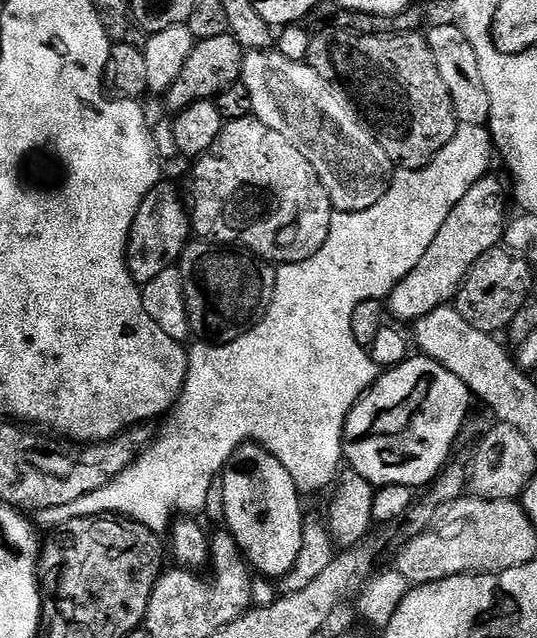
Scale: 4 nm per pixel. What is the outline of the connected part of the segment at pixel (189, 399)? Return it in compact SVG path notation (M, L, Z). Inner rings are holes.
M460 123L454 137L449 141L449 145L445 145L445 149L441 149L441 153L437 153L434 161L427 163L416 171L400 170L395 173L399 175L392 174L387 184L387 191L381 197L381 201L377 201L377 205L373 205L364 211L341 211L332 214L327 240L323 242L321 247L305 261L284 263L276 270L275 289L270 296L267 310L264 311L262 319L250 331L247 331L241 337L237 337L231 343L212 345L206 341L199 341L196 342L195 348L192 346L188 350L187 376L183 382L183 392L180 393L179 400L176 401L173 410L166 416L165 422L167 424L160 431L157 431L153 441L147 444L147 448L116 479L109 481L109 485L105 485L85 497L77 497L77 501L73 501L69 505L57 505L57 509L45 509L38 512L38 526L54 529L60 527L62 523L67 523L70 519L122 517L131 520L133 523L144 523L150 531L156 533L166 532L176 516L198 516L198 511L207 503L207 494L210 493L211 486L214 483L216 486L217 476L227 466L227 462L233 457L233 453L237 448L248 441L254 441L269 453L273 453L273 457L277 457L277 461L281 461L281 465L285 465L285 469L289 469L289 477L293 477L293 481L298 485L300 492L323 491L328 486L327 491L336 482L337 476L340 474L341 466L339 467L339 463L344 462L343 423L351 411L351 406L370 389L371 384L375 383L381 374L381 368L371 362L368 348L357 345L357 341L353 337L353 329L351 328L353 309L357 309L357 305L361 305L370 299L383 301L390 296L395 286L415 268L417 261L421 261L421 257L425 257L425 249L429 249L429 245L433 245L433 237L437 237L441 225L445 225L445 217L449 217L449 213L457 205L457 201L461 201L461 197L465 197L465 193L469 193L469 189L473 189L473 185L477 185L479 179L488 178L490 171L487 170L491 167L491 158L494 160L496 155L495 142L491 140L491 132L486 126Z

